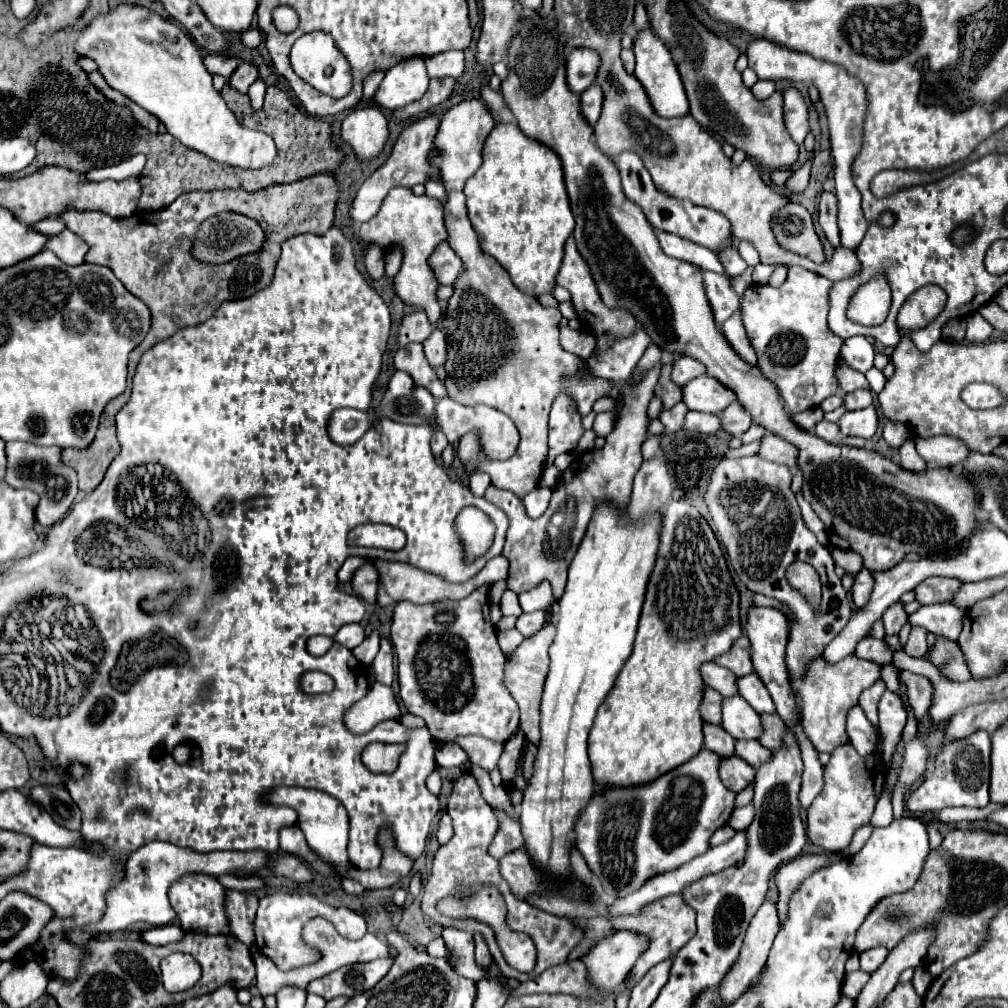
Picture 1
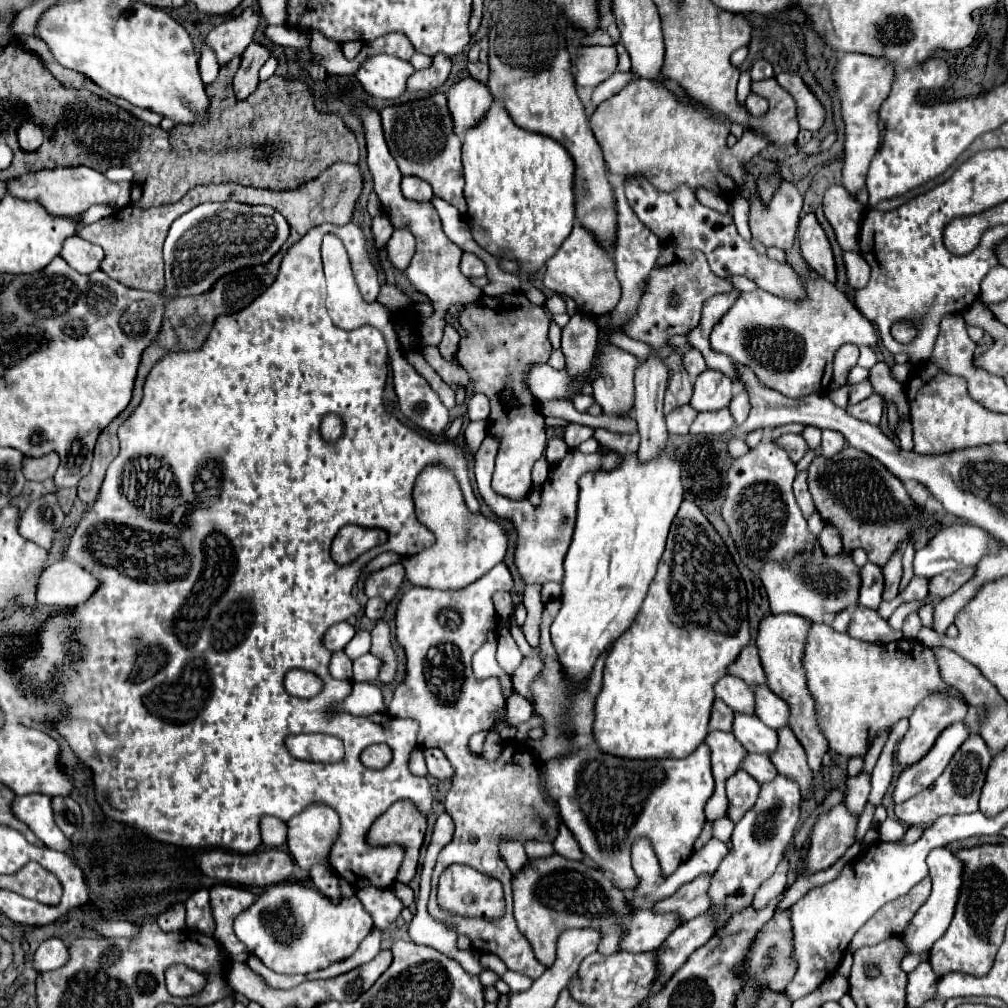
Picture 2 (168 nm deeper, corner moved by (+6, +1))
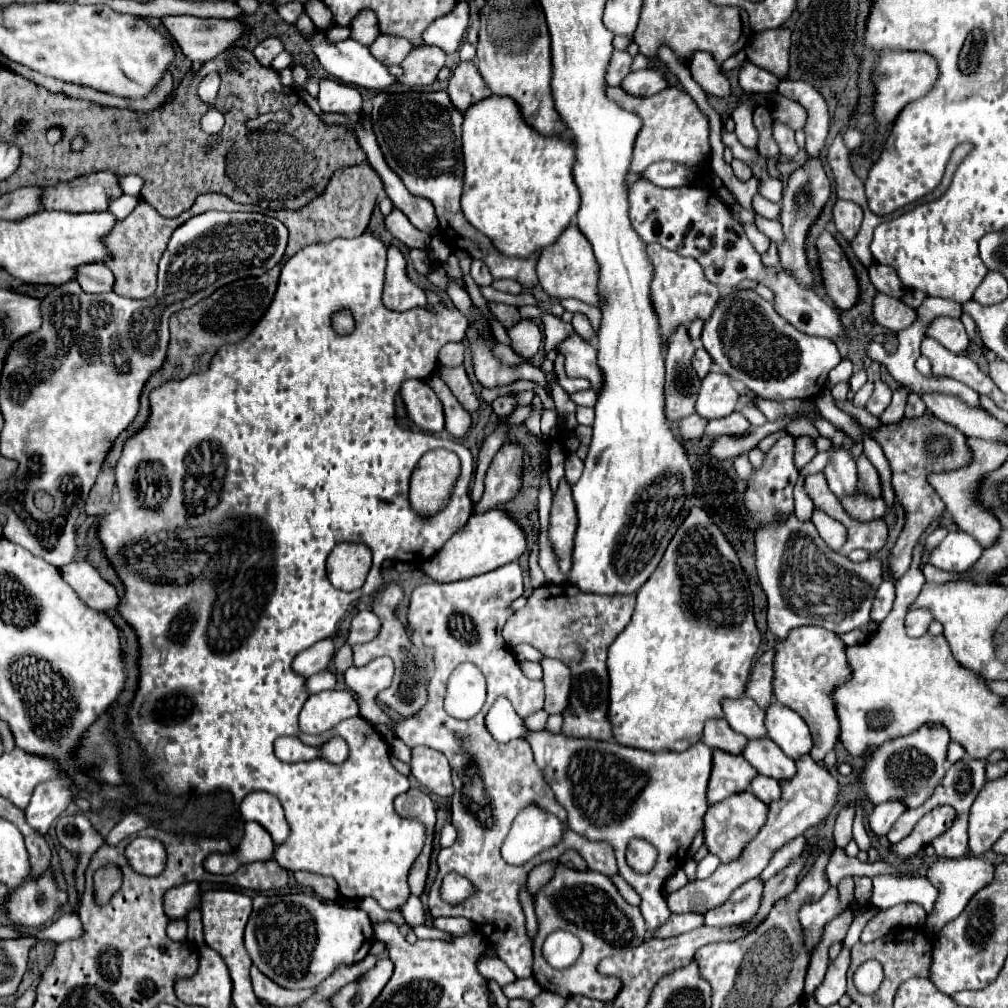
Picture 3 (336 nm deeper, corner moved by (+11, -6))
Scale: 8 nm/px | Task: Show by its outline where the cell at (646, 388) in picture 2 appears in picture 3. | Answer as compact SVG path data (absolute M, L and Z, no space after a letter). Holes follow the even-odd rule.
M649 244L647 254L653 262L653 282L649 288L651 302L657 314L661 342L663 346L667 346L677 326L689 326L693 320L709 320L709 314L713 312L713 306L719 302L721 292L703 276L703 270L695 258L679 256L677 252L665 250L661 244Z

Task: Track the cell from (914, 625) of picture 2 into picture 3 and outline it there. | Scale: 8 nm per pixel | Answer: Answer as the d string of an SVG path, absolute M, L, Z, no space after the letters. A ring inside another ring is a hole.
M911 610L907 614L907 618L905 618L905 630L913 638L923 636L927 632L927 626L929 626L931 620L933 620L931 612L927 612L927 610Z

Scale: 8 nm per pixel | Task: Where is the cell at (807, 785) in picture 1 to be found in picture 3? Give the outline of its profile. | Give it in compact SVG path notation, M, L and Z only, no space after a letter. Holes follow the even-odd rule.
M799 626L785 640L779 640L773 650L773 696L805 720L813 734L813 750L809 754L815 762L821 762L839 740L839 722L829 692L849 676L845 646L833 632L821 626Z

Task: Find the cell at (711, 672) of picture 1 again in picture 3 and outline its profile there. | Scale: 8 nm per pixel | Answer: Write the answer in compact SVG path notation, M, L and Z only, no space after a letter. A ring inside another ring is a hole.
M741 696L737 700L723 700L721 708L723 708L725 720L735 732L747 738L763 738L767 734L763 724L765 712L751 698Z

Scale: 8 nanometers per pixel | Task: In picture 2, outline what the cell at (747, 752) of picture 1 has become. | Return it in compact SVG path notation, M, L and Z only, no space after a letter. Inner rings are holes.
M750 753L750 755L744 759L742 769L744 769L746 773L750 773L758 783L768 783L768 781L772 781L772 779L778 775L778 771L776 771L776 767L772 765L772 761L770 761L768 755L752 755L752 753Z

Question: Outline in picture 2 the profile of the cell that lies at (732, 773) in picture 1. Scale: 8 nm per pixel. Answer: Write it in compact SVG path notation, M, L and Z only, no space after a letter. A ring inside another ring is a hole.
M738 771L738 775L732 775L726 781L726 791L728 791L728 813L726 815L736 825L744 817L744 813L750 811L750 807L754 807L758 793L760 793L760 785L756 779L750 779L746 771Z

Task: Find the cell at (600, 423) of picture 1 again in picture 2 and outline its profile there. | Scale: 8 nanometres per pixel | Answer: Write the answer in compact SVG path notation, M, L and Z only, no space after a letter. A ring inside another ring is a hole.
M568 423L566 427L566 435L564 435L564 441L570 449L576 449L580 443L584 443L586 439L592 437L592 427L586 427L586 425L578 425L578 423Z

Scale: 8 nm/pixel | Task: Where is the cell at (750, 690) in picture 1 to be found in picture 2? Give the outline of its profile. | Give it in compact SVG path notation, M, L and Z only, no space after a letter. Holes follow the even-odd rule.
M766 685L756 687L754 695L756 695L758 719L762 723L766 723L772 729L782 729L782 727L788 725L790 707L788 707L788 703L782 697L778 697L776 693L772 693Z

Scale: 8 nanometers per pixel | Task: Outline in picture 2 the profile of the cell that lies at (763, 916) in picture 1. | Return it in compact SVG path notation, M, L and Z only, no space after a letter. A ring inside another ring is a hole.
M784 857L784 859L778 863L774 875L772 875L770 879L766 879L766 881L758 887L758 891L756 891L756 895L754 895L754 907L764 907L770 899L774 899L778 893L782 893L782 889L786 887L788 869L790 869L790 863L788 863L788 857Z

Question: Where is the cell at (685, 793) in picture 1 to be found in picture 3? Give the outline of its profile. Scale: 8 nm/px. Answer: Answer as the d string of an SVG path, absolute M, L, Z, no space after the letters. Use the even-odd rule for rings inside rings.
M501 696L490 708L486 716L486 726L495 740L499 742L509 742L522 735L531 742L531 748L537 758L537 766L543 772L545 782L551 786L553 794L557 796L557 802L567 810L569 818L569 828L589 842L605 842L613 848L615 858L617 858L617 868L619 874L637 890L641 896L641 912L643 918L649 926L649 932L657 930L669 916L667 902L661 896L661 888L665 878L673 874L679 866L683 866L687 850L697 834L699 828L703 828L703 816L707 812L707 782L709 782L709 772L711 772L711 756L713 750L705 746L703 742L693 744L685 752L645 752L645 750L635 750L635 748L625 748L617 742L595 742L589 738L567 738L563 734L549 734L545 730L525 734L523 720L515 714L513 706L507 698ZM631 838L645 838L649 840L657 852L657 868L655 872L649 874L637 874L633 872L627 862L625 862L625 848Z

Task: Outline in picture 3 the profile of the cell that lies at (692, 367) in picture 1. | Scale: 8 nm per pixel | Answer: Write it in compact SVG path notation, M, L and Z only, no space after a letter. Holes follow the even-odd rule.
M697 348L695 350L695 354L693 354L693 368L695 368L695 372L697 372L699 378L707 376L707 372L711 368L711 358L709 358L709 354L707 354L705 348Z

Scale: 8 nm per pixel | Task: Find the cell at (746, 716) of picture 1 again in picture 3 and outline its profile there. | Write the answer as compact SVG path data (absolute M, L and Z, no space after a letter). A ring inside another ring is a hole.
M755 738L749 740L743 758L759 772L765 776L771 776L775 780L787 780L795 774L795 762L785 756L785 752L771 742L771 738Z

